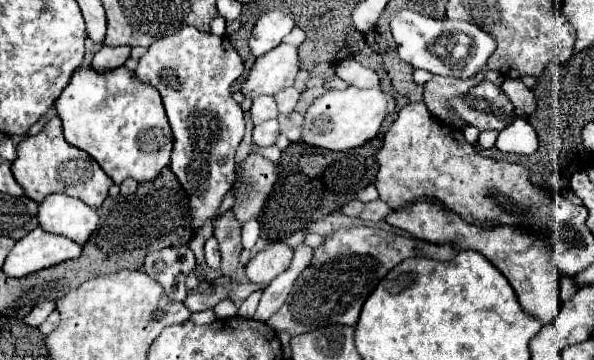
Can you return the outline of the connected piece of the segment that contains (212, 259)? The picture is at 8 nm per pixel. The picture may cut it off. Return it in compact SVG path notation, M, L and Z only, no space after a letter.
M211 236L211 238L205 242L205 262L207 262L207 266L213 268L213 270L219 270L219 266L221 266L221 256L219 256L219 246L217 246L215 236Z

